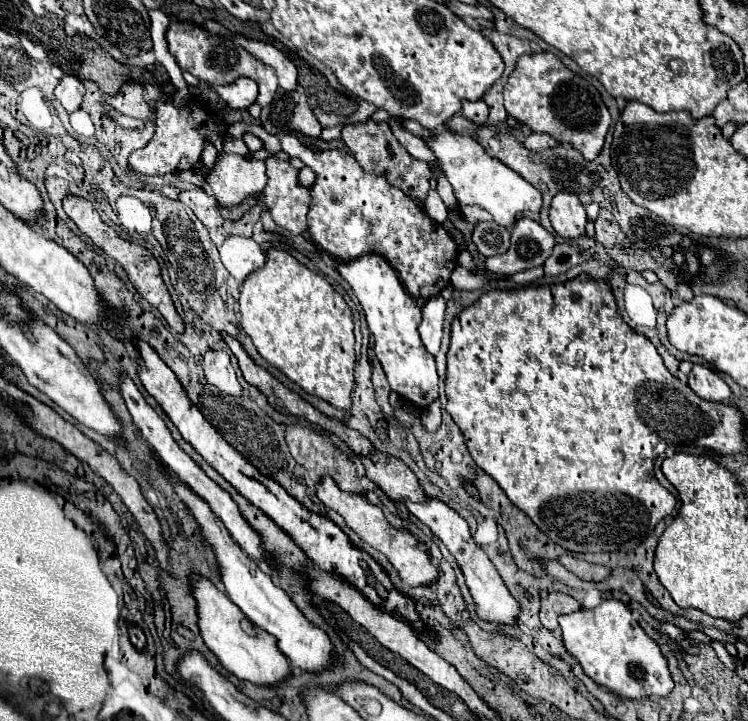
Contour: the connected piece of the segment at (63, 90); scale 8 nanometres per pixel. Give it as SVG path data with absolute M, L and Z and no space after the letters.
M65 75L55 87L55 99L67 109L67 113L73 113L81 107L83 95L85 95L83 81L73 75Z

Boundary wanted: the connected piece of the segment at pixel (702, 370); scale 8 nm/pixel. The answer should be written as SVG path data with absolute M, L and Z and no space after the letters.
M693 365L689 373L689 387L703 399L707 401L717 401L725 403L731 395L729 385L707 365Z

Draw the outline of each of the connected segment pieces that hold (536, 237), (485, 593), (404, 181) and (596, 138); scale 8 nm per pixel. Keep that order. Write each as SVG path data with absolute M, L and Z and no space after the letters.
M519 219L511 233L511 247L505 255L495 255L485 261L485 267L493 273L513 275L533 267L541 267L551 255L555 239L539 223L531 219Z
M427 499L425 503L411 503L411 501L405 501L405 505L409 507L409 511L423 523L427 525L433 535L437 539L443 541L443 545L449 549L449 553L455 557L457 565L461 567L463 575L465 575L465 583L469 587L469 593L475 601L475 609L477 609L477 615L479 619L483 621L489 621L493 625L515 625L517 623L517 617L519 617L519 603L517 599L509 593L509 589L505 587L499 571L495 569L495 565L491 563L491 559L487 559L487 553L475 545L473 537L471 537L471 531L469 531L469 525L467 521L455 513L453 509L449 509L445 503L437 501L437 499Z
M367 121L367 123L359 123L359 125L345 125L341 131L341 139L345 141L345 145L349 147L349 151L353 153L353 157L357 159L357 163L361 165L363 171L385 177L391 185L399 187L405 195L411 195L413 199L419 199L419 201L427 199L427 193L431 189L429 179L433 175L429 165L425 161L411 157L407 153L407 149L403 145L399 145L399 141L393 137L393 133L385 121L383 123Z
M527 53L517 59L515 71L509 75L505 91L505 109L533 133L547 133L559 143L569 143L587 161L593 161L605 143L611 115L601 101L599 91L579 75L571 73L553 53Z

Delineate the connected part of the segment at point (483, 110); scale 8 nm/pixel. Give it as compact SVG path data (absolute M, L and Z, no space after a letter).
M479 99L479 101L463 101L463 115L469 121L477 123L477 125L485 125L485 121L489 117L489 107L485 105L483 99Z

